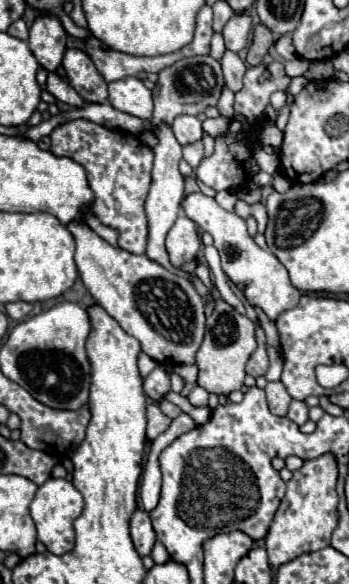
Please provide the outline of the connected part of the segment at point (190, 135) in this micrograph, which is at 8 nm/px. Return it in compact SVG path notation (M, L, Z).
M179 115L173 121L173 133L181 145L189 145L201 139L201 121L193 115Z

